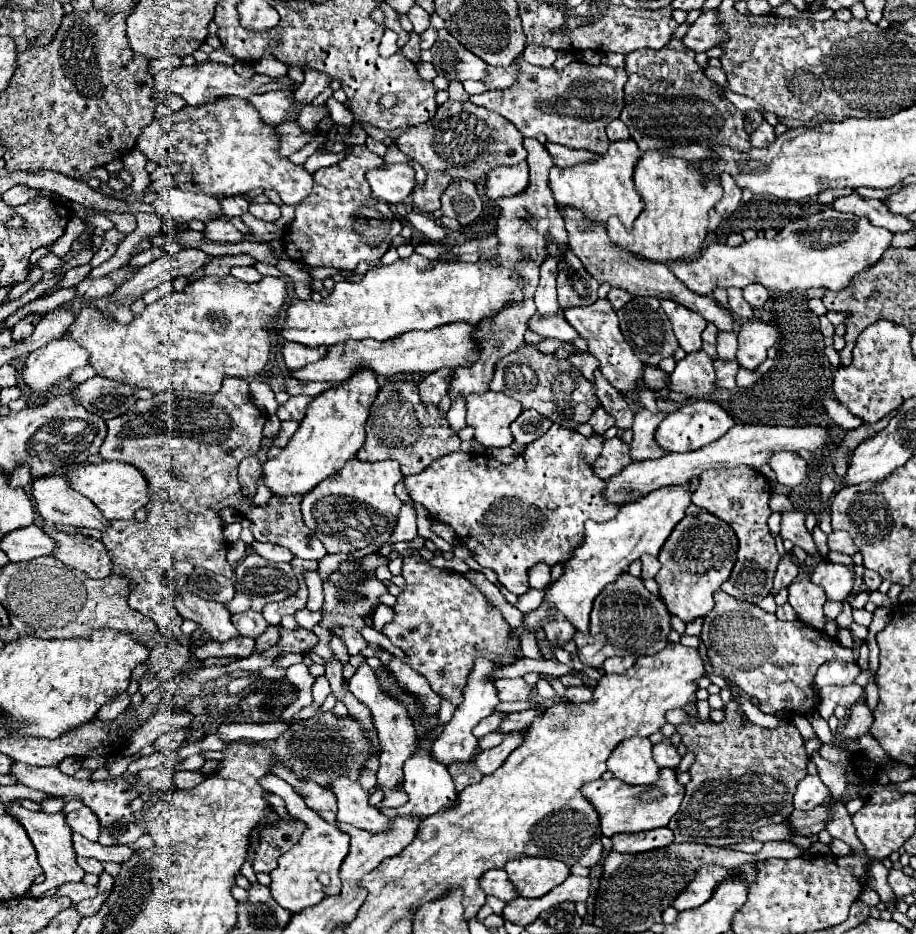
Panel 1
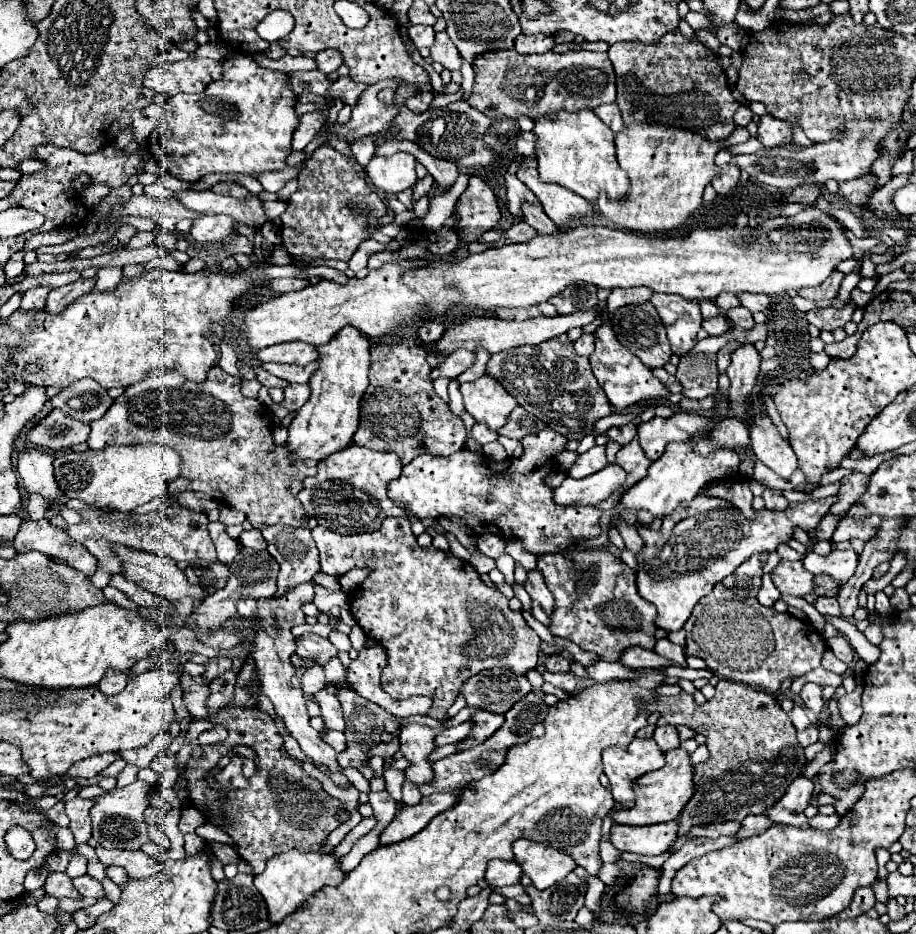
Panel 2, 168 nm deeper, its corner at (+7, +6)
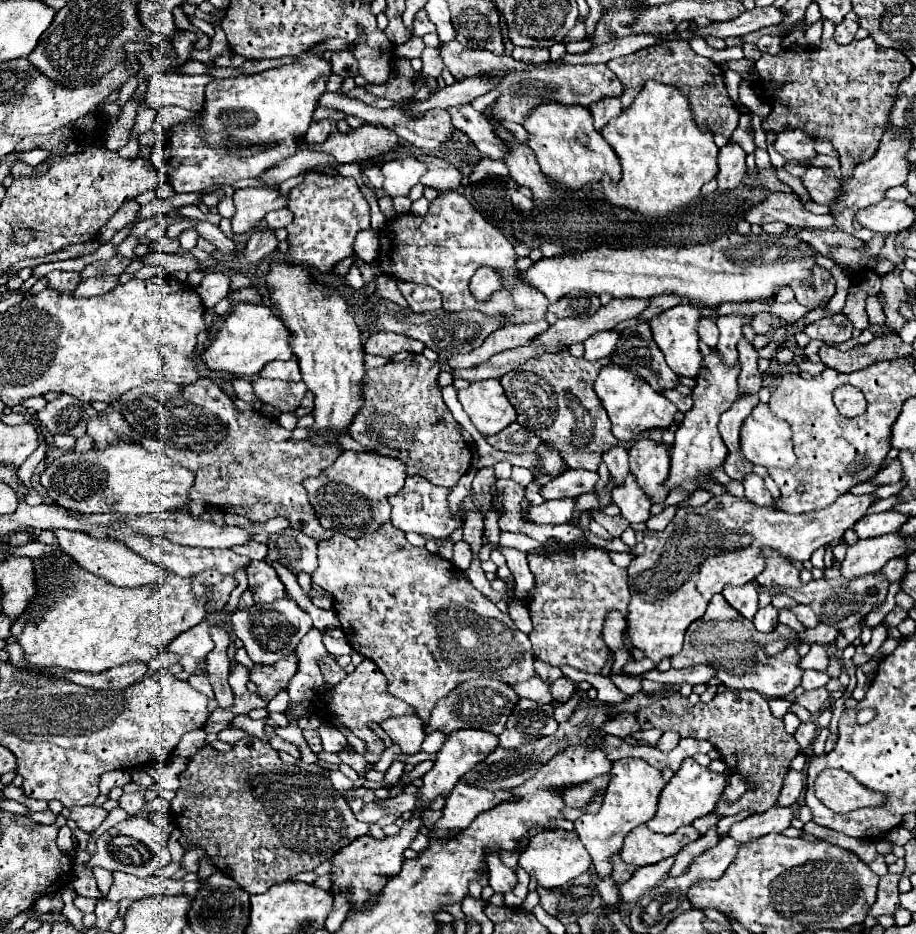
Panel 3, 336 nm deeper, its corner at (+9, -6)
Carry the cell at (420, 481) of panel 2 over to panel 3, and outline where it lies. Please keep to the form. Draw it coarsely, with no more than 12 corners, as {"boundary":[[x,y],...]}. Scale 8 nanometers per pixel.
{"boundary":[[421,476],[389,496],[391,524],[403,532],[451,536],[473,494],[451,516],[449,488]]}

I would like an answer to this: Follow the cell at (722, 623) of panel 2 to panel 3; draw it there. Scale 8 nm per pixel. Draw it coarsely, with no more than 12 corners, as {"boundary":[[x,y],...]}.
{"boundary":[[713,596],[671,666],[707,662],[727,688],[783,698],[801,684],[797,644],[773,658],[761,634]]}

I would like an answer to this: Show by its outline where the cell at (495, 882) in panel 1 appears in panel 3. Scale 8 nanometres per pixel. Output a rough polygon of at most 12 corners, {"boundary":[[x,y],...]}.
{"boundary":[[489,852],[489,884],[505,894],[517,886],[517,874]]}

